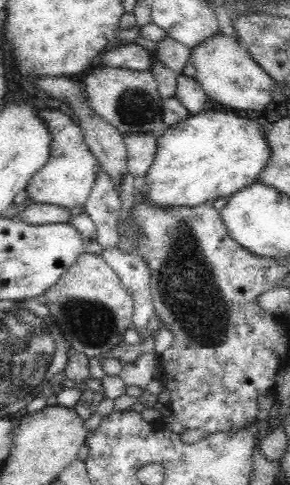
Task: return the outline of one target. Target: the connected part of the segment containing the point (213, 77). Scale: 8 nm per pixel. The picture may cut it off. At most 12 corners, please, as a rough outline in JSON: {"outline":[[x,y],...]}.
{"outline":[[218,31],[190,49],[195,80],[223,110],[272,101],[272,78]]}

